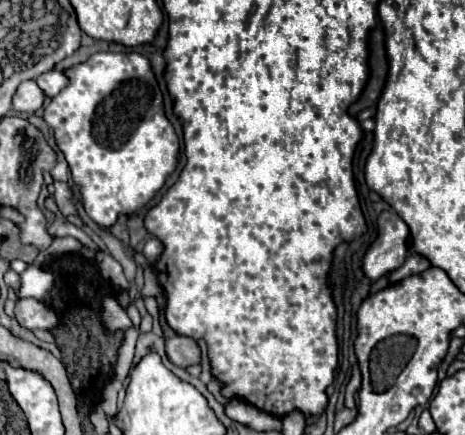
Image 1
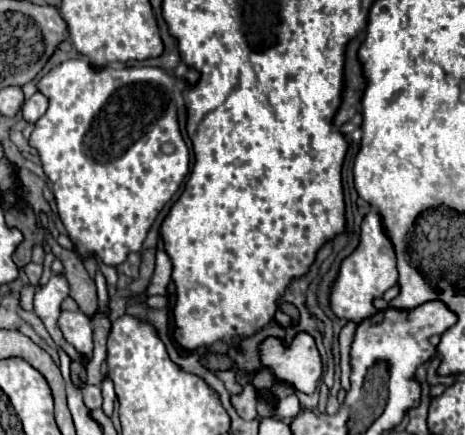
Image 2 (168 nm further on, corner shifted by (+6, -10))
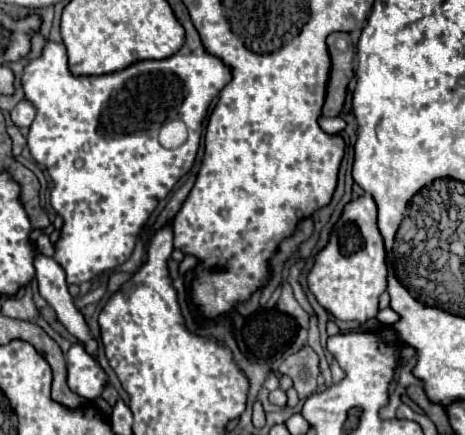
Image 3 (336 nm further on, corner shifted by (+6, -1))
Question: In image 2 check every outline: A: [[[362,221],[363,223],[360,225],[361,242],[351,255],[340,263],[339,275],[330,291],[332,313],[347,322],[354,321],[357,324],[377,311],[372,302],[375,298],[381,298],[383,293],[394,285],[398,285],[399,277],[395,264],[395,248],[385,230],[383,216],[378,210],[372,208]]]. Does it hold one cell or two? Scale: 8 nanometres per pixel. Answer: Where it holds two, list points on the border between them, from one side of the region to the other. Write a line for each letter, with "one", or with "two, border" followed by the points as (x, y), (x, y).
A: one

